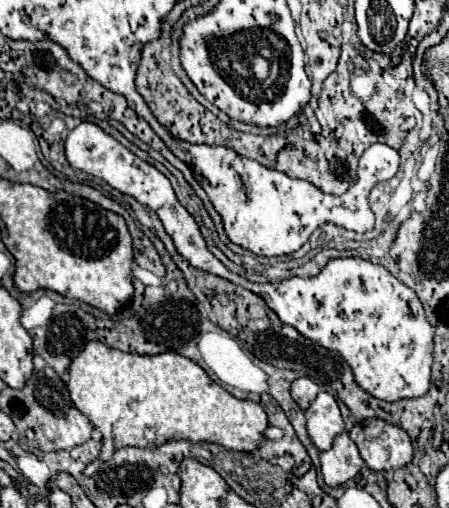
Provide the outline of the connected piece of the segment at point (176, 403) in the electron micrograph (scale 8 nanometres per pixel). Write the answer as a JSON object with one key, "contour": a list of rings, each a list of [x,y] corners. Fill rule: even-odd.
{"contour":[[[92,340],[72,358],[66,388],[74,406],[102,432],[102,462],[118,448],[154,448],[170,438],[214,442],[226,450],[252,452],[260,446],[262,432],[268,426],[266,412],[258,402],[232,396],[210,380],[198,364],[176,352],[146,356],[122,352]]]}

